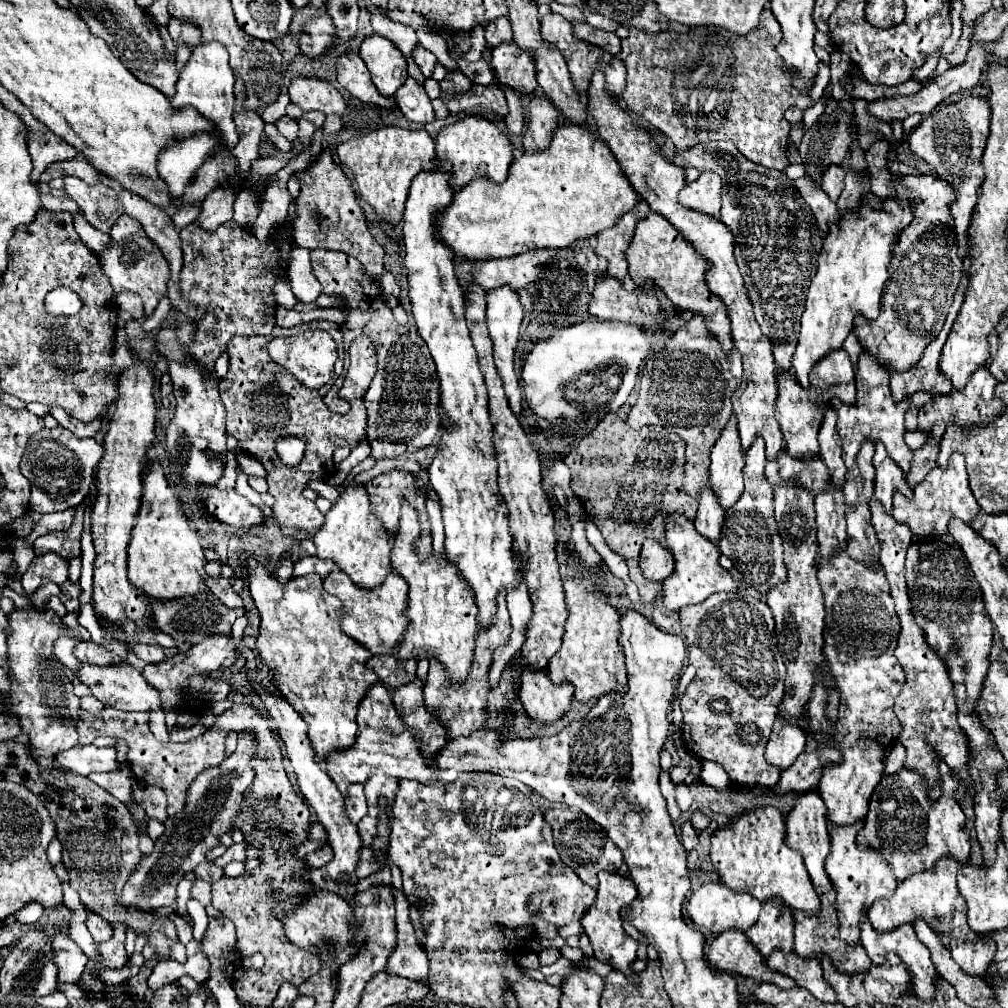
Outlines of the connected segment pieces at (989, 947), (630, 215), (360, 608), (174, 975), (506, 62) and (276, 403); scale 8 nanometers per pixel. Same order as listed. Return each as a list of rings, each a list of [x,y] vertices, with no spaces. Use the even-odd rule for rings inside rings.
[[[990,933],[978,935],[976,943],[962,943],[960,939],[950,941],[950,953],[952,959],[970,975],[984,975],[986,967],[994,959],[994,939],[990,939]]]
[[[638,207],[628,211],[618,219],[614,227],[608,227],[596,237],[596,253],[608,259],[608,273],[614,275],[616,279],[624,279],[628,275],[628,265],[624,259],[624,251],[628,249],[628,243],[634,235],[634,227],[638,221]]]
[[[332,571],[324,579],[324,589],[342,601],[342,609],[338,611],[338,617],[342,619],[342,631],[368,647],[374,655],[392,653],[394,647],[402,641],[404,629],[408,625],[408,619],[404,617],[408,587],[398,573],[390,571],[390,577],[386,577],[382,587],[362,589],[354,587],[352,579],[344,571]]]
[[[162,959],[162,961],[152,969],[152,973],[150,973],[150,977],[148,977],[148,987],[150,987],[152,991],[158,991],[162,985],[178,981],[184,973],[186,973],[186,971],[184,971],[184,965],[182,965],[182,963],[174,961],[174,959]]]
[[[504,41],[492,49],[494,81],[498,85],[510,85],[522,95],[536,91],[536,67],[534,57],[522,51],[514,41]]]
[[[268,335],[268,337],[234,337],[232,341],[230,341],[230,345],[228,345],[228,355],[230,355],[230,369],[228,369],[228,373],[226,373],[226,377],[224,379],[220,379],[220,397],[222,397],[222,401],[224,401],[224,405],[226,405],[226,429],[238,439],[238,443],[240,443],[240,447],[244,449],[244,451],[248,451],[252,457],[256,457],[264,467],[266,467],[266,471],[268,471],[268,485],[270,485],[270,493],[274,495],[274,499],[276,499],[276,503],[274,503],[274,519],[276,519],[276,523],[280,525],[280,529],[282,529],[282,533],[284,535],[294,535],[294,533],[298,533],[298,531],[306,531],[306,533],[310,533],[310,535],[314,535],[316,533],[316,529],[324,523],[324,515],[318,511],[318,507],[316,507],[316,503],[314,501],[310,501],[310,499],[304,499],[302,497],[302,491],[306,489],[306,483],[310,481],[310,479],[328,479],[330,475],[334,475],[334,461],[332,461],[332,455],[334,455],[334,451],[336,451],[336,447],[350,447],[350,449],[354,449],[354,447],[358,447],[360,445],[360,441],[364,439],[364,435],[366,435],[366,407],[356,407],[356,411],[354,413],[346,413],[346,415],[338,415],[338,413],[332,413],[324,403],[322,403],[323,398],[333,386],[334,382],[341,376],[343,369],[340,369],[340,366],[337,366],[337,363],[340,362],[340,357],[344,357],[344,349],[342,349],[342,335],[334,335],[334,341],[338,343],[338,360],[334,365],[334,375],[328,382],[328,385],[324,385],[320,389],[314,389],[314,391],[310,391],[310,389],[306,389],[302,383],[298,383],[286,369],[282,369],[282,367],[278,367],[270,357],[268,357],[268,343],[270,343],[270,339],[272,339],[272,335]],[[278,435],[296,435],[296,437],[300,437],[304,443],[306,443],[306,451],[304,451],[304,459],[302,459],[302,463],[298,463],[296,467],[288,467],[288,465],[284,465],[280,459],[278,459],[278,455],[276,455],[276,451],[274,451],[274,439],[278,437]]]

